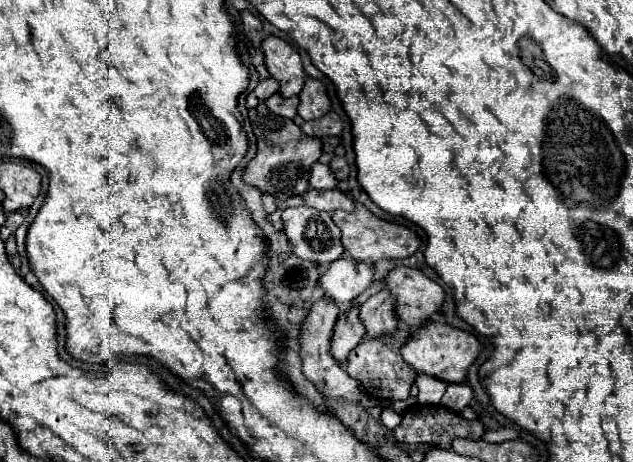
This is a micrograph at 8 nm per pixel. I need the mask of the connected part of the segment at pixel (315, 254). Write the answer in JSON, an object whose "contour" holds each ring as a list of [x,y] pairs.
{"contour":[[[296,207],[296,209],[284,209],[282,213],[282,223],[284,223],[284,233],[290,243],[292,255],[304,259],[304,261],[314,261],[318,265],[332,263],[342,257],[344,249],[340,245],[340,229],[332,223],[330,213],[316,211],[312,207]]]}

